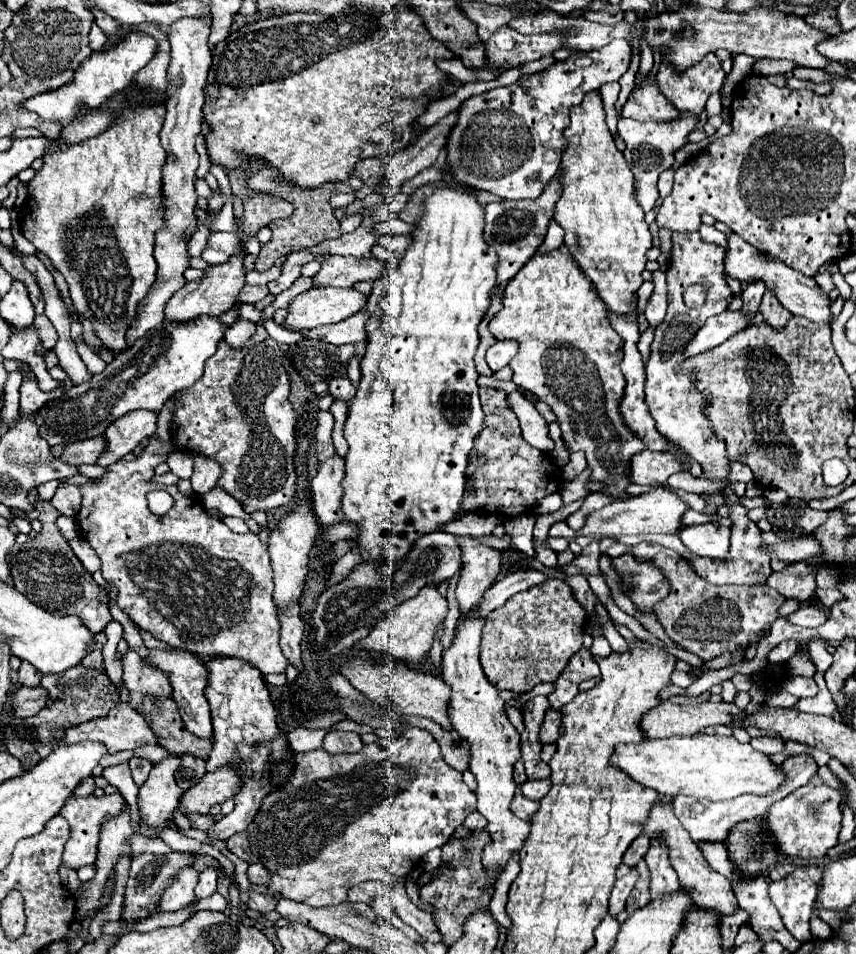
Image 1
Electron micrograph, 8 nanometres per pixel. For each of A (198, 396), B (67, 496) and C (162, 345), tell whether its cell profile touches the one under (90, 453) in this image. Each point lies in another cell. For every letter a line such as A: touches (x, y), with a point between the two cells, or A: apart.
A: apart
B: apart
C: touches (86, 438)

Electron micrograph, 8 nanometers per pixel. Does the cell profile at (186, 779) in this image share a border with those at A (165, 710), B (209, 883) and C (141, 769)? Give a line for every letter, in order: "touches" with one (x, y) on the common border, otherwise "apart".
A: touches (194, 756)
B: apart
C: apart

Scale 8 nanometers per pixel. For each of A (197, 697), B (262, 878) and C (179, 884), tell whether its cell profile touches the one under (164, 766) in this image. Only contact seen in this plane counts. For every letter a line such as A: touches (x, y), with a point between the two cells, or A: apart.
A: apart
B: apart
C: apart

